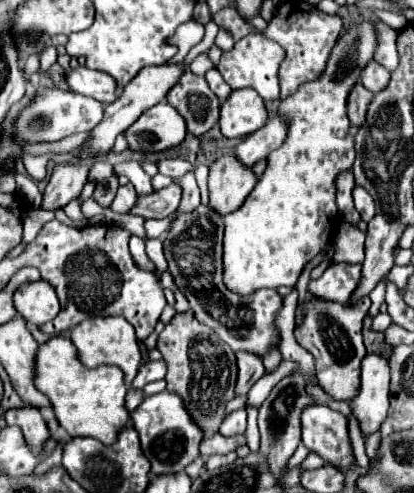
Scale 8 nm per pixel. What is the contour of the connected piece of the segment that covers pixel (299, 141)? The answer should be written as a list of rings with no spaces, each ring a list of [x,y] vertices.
[[[354,23],[346,35],[342,35],[328,59],[326,71],[320,79],[302,85],[294,95],[280,103],[278,113],[288,119],[288,137],[282,147],[270,153],[268,167],[260,177],[258,185],[248,195],[246,203],[238,211],[224,215],[224,283],[238,295],[250,295],[262,287],[278,289],[280,285],[294,287],[304,265],[312,261],[332,233],[338,229],[338,207],[334,179],[342,169],[350,169],[354,163],[354,135],[346,115],[346,99],[350,87],[360,81],[362,67],[370,61],[376,49],[376,27],[374,23]]]

